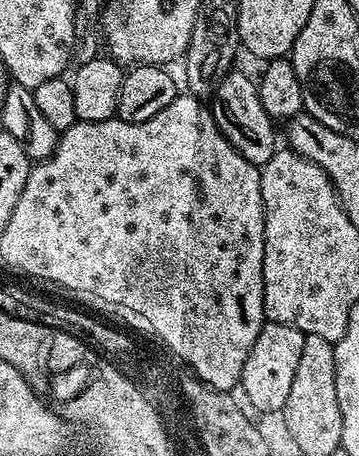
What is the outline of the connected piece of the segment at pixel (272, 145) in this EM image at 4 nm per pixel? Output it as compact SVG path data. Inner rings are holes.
M233 69L223 78L221 85L217 85L214 95L209 100L209 106L211 116L217 121L229 145L233 145L233 149L237 149L237 153L241 153L245 161L262 169L269 161L269 157L273 157L277 143L276 124L269 117L269 113L265 113L265 105L261 105L258 82L254 78L250 79L245 72Z

